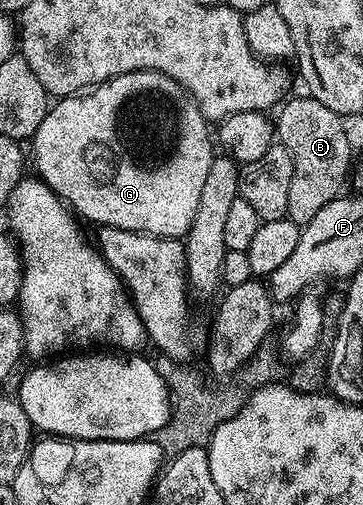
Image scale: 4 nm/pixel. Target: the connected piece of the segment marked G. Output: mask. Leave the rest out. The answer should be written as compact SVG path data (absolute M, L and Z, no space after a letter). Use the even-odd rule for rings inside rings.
M140 69L139 72L120 74L119 77L114 77L104 81L98 87L91 88L85 94L59 99L47 111L44 122L40 122L40 126L34 131L33 144L34 164L38 167L37 175L83 221L91 220L94 226L104 228L119 228L153 236L173 236L175 238L185 237L187 230L192 226L192 218L196 218L196 206L200 203L200 193L204 191L208 166L212 166L216 155L216 144L212 139L211 125L200 110L198 103L191 98L186 87L180 82L176 82L168 74L154 72L152 69Z

